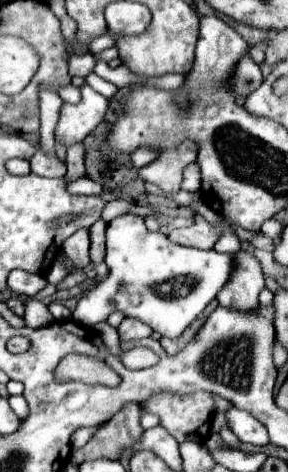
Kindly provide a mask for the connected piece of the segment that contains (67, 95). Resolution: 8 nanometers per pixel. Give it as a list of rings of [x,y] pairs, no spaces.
[[[65,85],[65,87],[61,87],[57,93],[59,93],[59,97],[61,97],[65,103],[77,103],[77,101],[79,101],[79,89],[73,87],[73,85]]]

